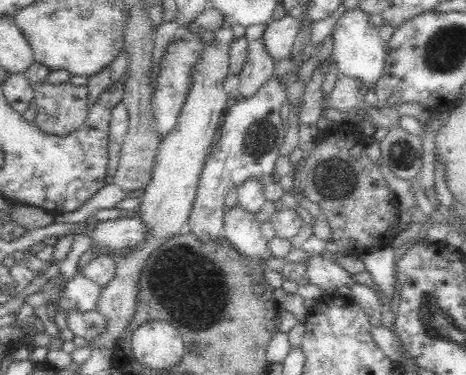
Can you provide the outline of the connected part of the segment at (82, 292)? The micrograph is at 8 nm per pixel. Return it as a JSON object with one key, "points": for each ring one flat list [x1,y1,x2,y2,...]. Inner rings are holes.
{"points":[[76,274,64,286,64,292,60,298,60,309,63,311,71,309,80,312,94,311,100,294,99,284,84,277,83,274]]}

